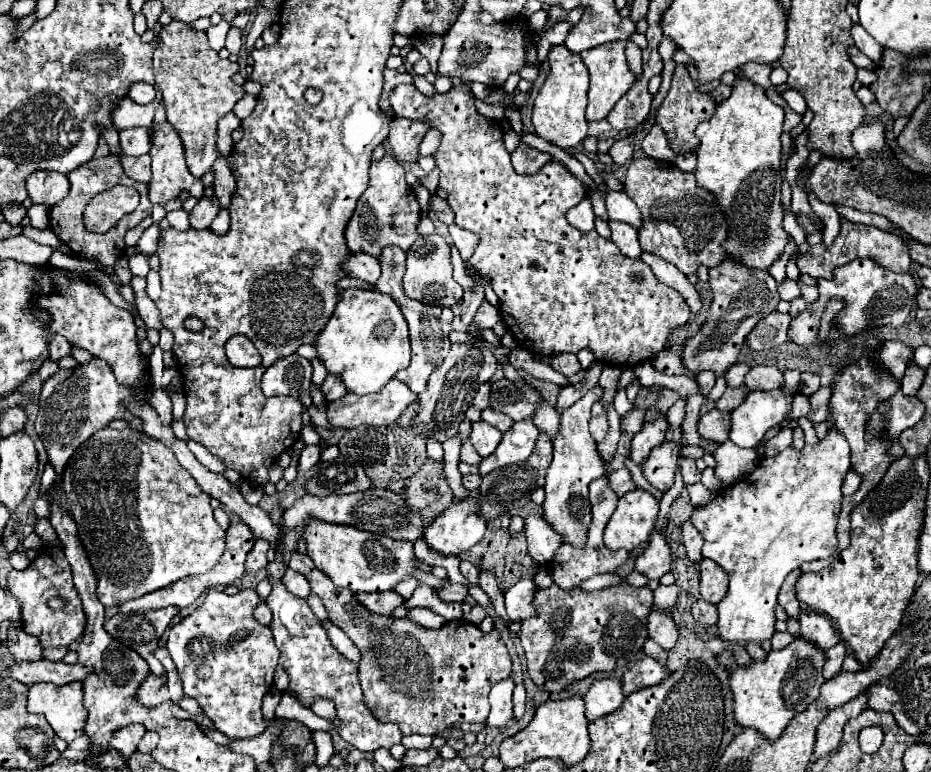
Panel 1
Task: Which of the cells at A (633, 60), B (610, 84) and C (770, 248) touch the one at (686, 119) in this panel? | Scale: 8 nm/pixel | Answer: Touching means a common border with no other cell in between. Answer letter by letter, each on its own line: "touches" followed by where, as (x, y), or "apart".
A: apart
B: apart
C: touches (698, 125)

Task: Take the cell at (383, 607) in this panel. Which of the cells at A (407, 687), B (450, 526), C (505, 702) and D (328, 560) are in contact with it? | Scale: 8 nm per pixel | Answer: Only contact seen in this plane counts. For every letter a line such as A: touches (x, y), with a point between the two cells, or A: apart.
A: touches (368, 608)
B: apart
C: apart
D: touches (374, 591)

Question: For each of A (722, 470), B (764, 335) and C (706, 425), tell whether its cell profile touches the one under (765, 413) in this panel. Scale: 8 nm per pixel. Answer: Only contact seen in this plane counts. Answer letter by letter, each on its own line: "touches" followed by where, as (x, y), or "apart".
A: touches (740, 445)
B: apart
C: touches (729, 425)

